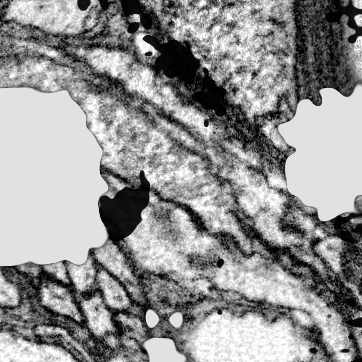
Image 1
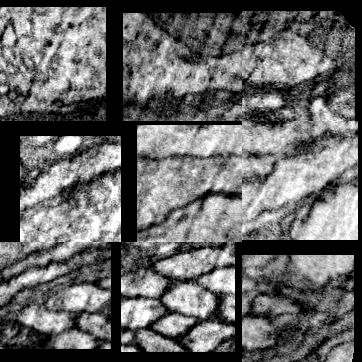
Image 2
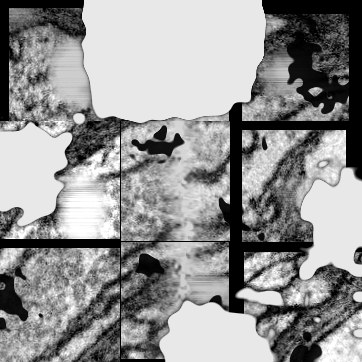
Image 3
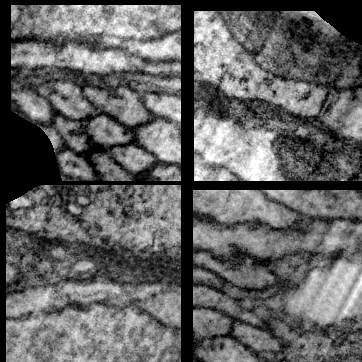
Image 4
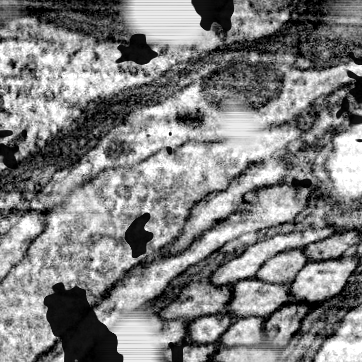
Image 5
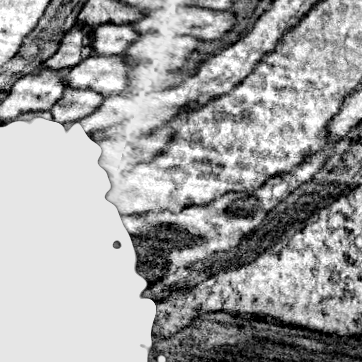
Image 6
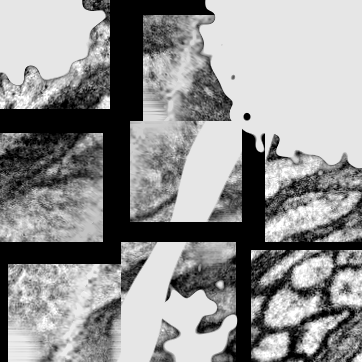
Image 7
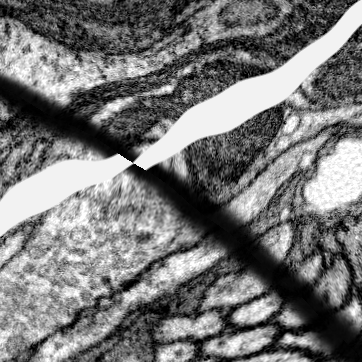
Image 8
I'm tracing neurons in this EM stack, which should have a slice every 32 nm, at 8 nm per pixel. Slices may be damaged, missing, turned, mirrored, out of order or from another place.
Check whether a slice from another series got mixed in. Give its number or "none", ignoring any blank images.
none

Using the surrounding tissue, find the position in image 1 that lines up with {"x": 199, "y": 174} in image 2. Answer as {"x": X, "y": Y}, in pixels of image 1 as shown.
{"x": 198, "y": 189}

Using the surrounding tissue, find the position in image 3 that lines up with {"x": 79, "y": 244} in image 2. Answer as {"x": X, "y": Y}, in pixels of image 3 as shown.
{"x": 115, "y": 295}

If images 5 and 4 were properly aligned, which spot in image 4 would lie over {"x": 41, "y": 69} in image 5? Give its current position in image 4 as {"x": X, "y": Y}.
{"x": 157, "y": 189}

